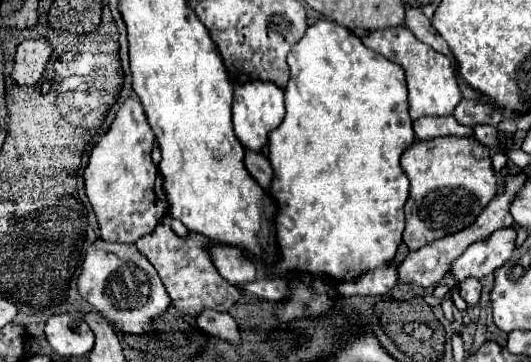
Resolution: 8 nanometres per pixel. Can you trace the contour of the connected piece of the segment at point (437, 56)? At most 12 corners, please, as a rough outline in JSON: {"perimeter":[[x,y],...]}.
{"perimeter":[[407,27],[361,37],[403,67],[409,115],[451,115],[463,99],[449,59]]}

